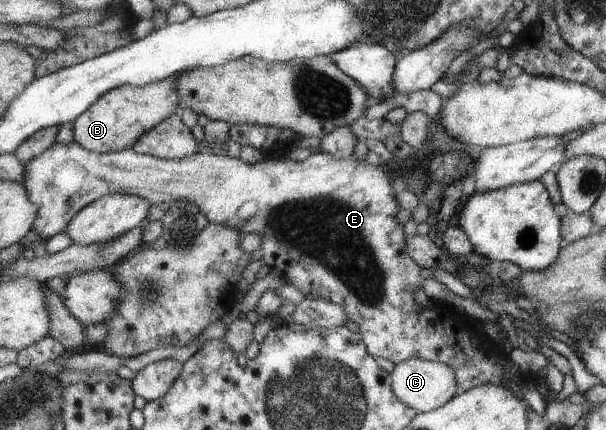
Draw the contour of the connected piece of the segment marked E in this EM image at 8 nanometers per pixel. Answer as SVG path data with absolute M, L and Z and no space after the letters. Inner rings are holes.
M72 141L68 144L58 144L55 142L54 145L46 149L42 154L39 154L31 161L23 164L24 180L22 186L25 188L26 195L29 197L30 202L34 203L35 207L38 208L34 223L30 228L45 241L56 234L64 232L67 224L79 213L80 209L94 202L99 197L113 195L114 193L134 195L152 204L172 202L179 199L193 202L205 216L208 223L228 227L237 232L241 232L241 234L257 234L261 238L257 256L263 260L265 265L269 266L269 274L275 278L279 278L281 282L295 287L295 289L299 290L306 298L322 299L338 305L344 311L345 319L357 325L358 334L361 336L362 342L365 344L366 350L371 354L372 358L389 360L394 365L411 358L445 364L454 371L454 382L457 383L458 394L462 394L465 390L471 389L472 387L485 384L501 386L503 388L509 388L511 384L522 387L533 375L529 372L522 373L517 367L517 364L513 364L509 356L502 352L500 345L491 342L484 333L480 332L475 326L477 322L465 316L465 314L462 314L457 309L439 300L428 299L427 304L423 304L423 306L415 302L415 290L422 290L424 284L421 276L422 268L419 267L413 259L409 258L408 254L404 251L406 248L405 234L403 234L403 224L397 222L397 218L395 218L395 212L399 212L399 206L397 206L395 196L393 196L393 186L391 186L391 182L389 182L389 178L387 178L389 174L387 174L381 166L375 166L375 164L366 162L365 160L354 160L352 154L346 158L334 158L333 155L326 154L325 151L314 149L308 158L301 161L293 161L292 159L281 157L277 161L262 159L261 162L247 164L239 158L229 159L227 156L213 156L213 154L207 155L198 153L179 159L159 159L150 155L135 153L133 150L130 150L129 147L119 151L95 153L94 151L84 150ZM245 202L255 202L257 210L255 210L251 216L247 216L247 218L239 218L239 216L237 216L237 210L239 210L241 204L245 204Z

